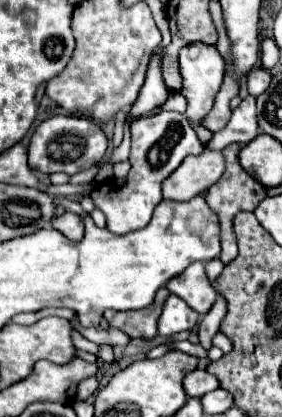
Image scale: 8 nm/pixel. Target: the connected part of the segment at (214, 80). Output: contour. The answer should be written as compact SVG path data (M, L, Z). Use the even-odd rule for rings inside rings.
M192 43L180 51L180 73L182 73L180 93L188 101L186 117L194 123L200 123L210 113L210 109L214 105L214 97L220 91L220 85L224 79L224 59L216 51L216 47L210 47L204 43Z

